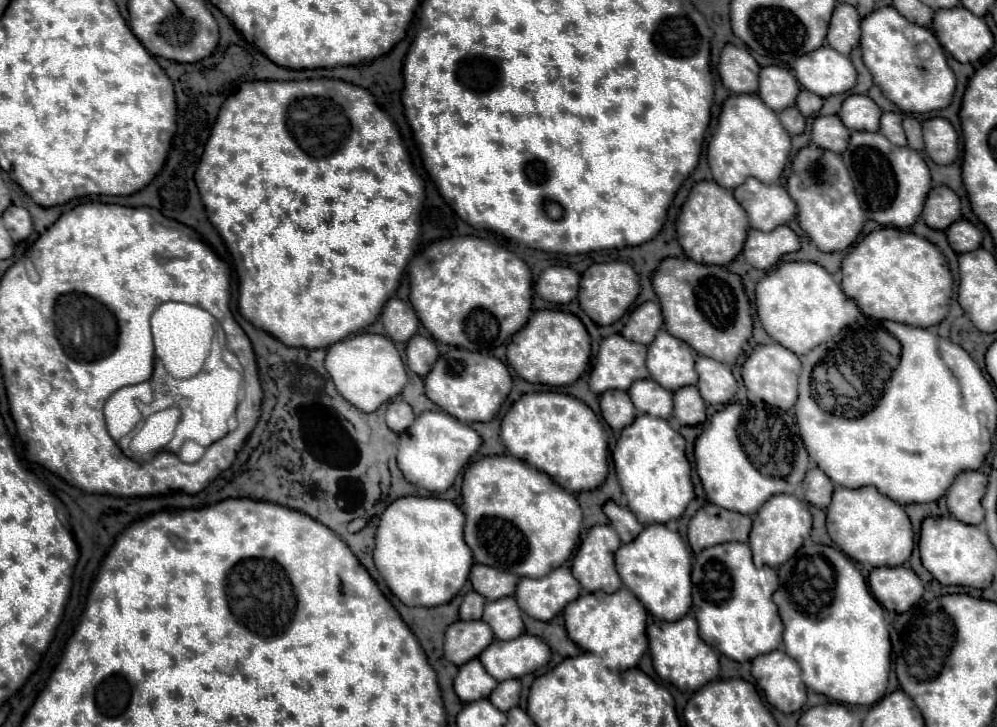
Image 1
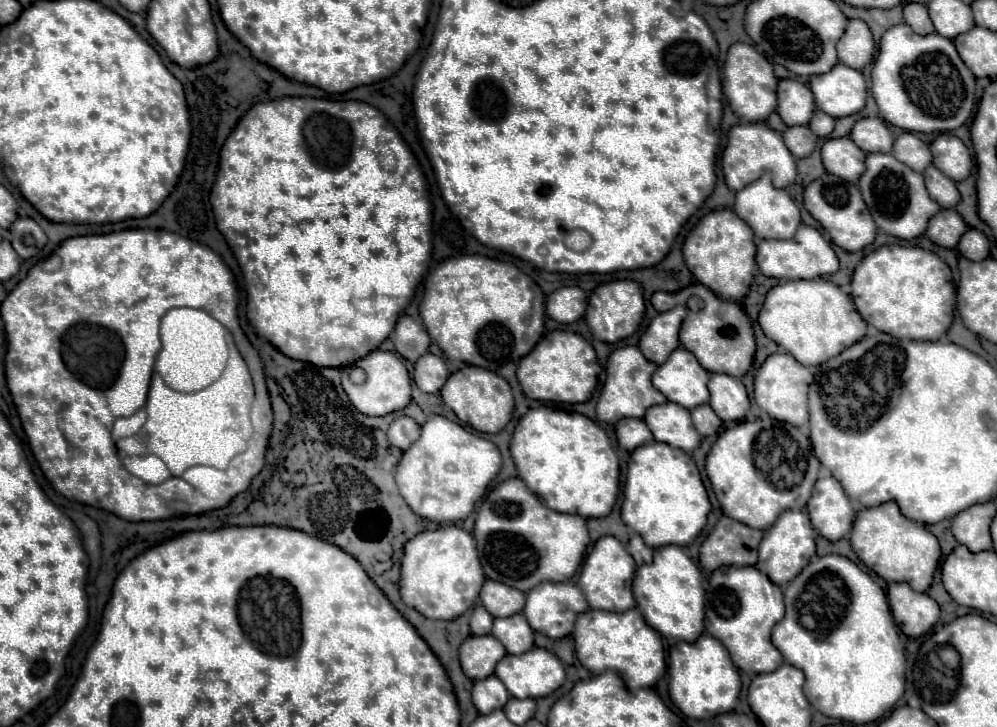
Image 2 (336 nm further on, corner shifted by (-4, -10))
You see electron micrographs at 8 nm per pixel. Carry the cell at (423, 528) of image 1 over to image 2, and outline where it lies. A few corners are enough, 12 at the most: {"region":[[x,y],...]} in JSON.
{"region":[[456,525],[404,545],[400,595],[428,619],[466,613],[486,581]]}

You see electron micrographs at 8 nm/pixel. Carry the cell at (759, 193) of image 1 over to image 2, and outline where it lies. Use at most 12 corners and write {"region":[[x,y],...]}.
{"region":[[760,177],[734,211],[760,239],[792,239],[800,209]]}

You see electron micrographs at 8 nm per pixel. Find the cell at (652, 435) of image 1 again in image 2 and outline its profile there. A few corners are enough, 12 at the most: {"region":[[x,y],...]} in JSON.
{"region":[[688,453],[630,455],[622,521],[648,547],[686,547],[712,505]]}

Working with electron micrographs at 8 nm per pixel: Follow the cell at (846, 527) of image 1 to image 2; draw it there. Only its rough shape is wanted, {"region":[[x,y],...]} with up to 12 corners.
{"region":[[896,503],[862,509],[850,543],[886,581],[930,589],[938,539]]}

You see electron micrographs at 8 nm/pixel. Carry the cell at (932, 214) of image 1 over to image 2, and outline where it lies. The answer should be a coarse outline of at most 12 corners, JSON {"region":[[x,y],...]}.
{"region":[[942,209],[926,237],[954,249],[966,233],[956,209]]}

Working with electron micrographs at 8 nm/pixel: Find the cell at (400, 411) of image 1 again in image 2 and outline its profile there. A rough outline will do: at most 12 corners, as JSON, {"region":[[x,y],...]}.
{"region":[[398,417],[388,429],[392,447],[406,451],[420,437],[420,425]]}

